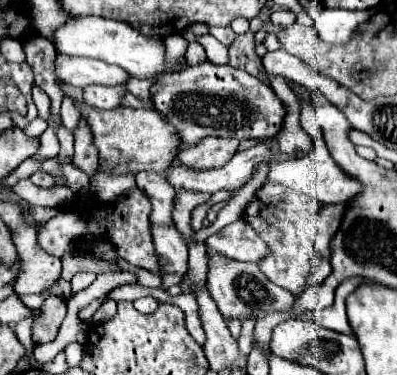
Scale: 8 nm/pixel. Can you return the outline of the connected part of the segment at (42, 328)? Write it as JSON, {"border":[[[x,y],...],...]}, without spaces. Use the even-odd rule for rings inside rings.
{"border":[[[46,295],[40,307],[40,315],[36,315],[32,323],[32,341],[36,345],[54,341],[64,317],[66,317],[66,301],[56,295]]]}

